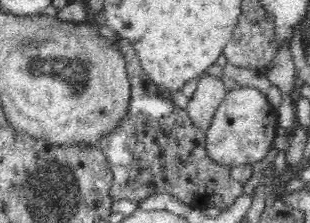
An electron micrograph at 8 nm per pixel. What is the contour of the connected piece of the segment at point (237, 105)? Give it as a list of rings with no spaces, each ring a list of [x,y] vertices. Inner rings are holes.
[[[235,86],[225,93],[217,110],[205,129],[204,152],[212,161],[227,168],[239,167],[261,161],[273,146],[278,130],[275,107],[254,87]]]

